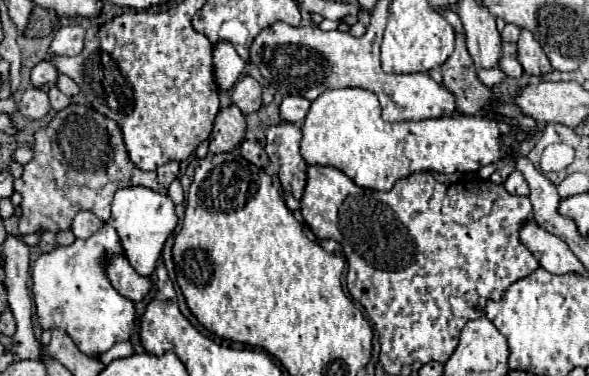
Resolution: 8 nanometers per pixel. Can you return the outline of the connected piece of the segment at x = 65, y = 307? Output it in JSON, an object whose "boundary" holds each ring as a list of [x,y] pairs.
{"boundary":[[[102,226],[88,240],[56,246],[52,252],[42,254],[32,268],[32,292],[36,292],[34,304],[42,330],[54,326],[66,330],[86,356],[102,354],[116,342],[128,340],[134,328],[132,302],[112,288],[100,266],[104,252],[122,252],[120,238],[112,226]]]}

